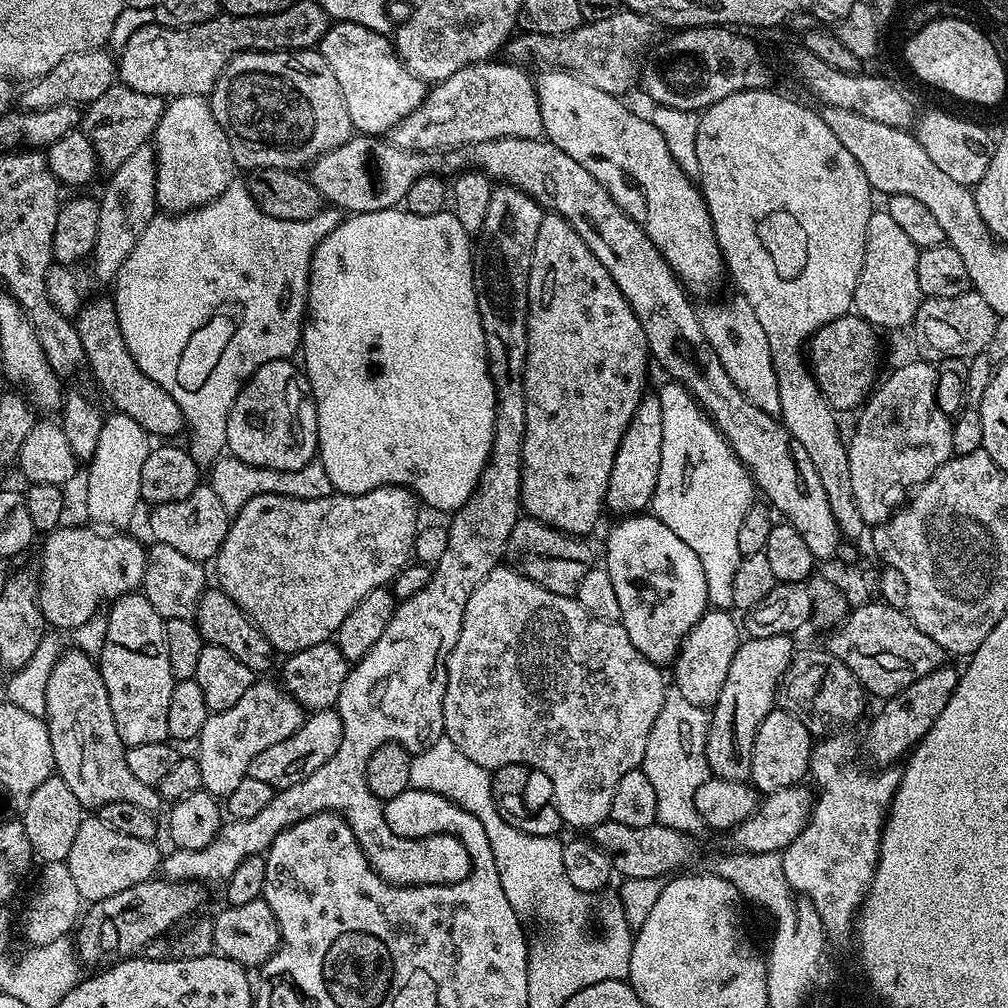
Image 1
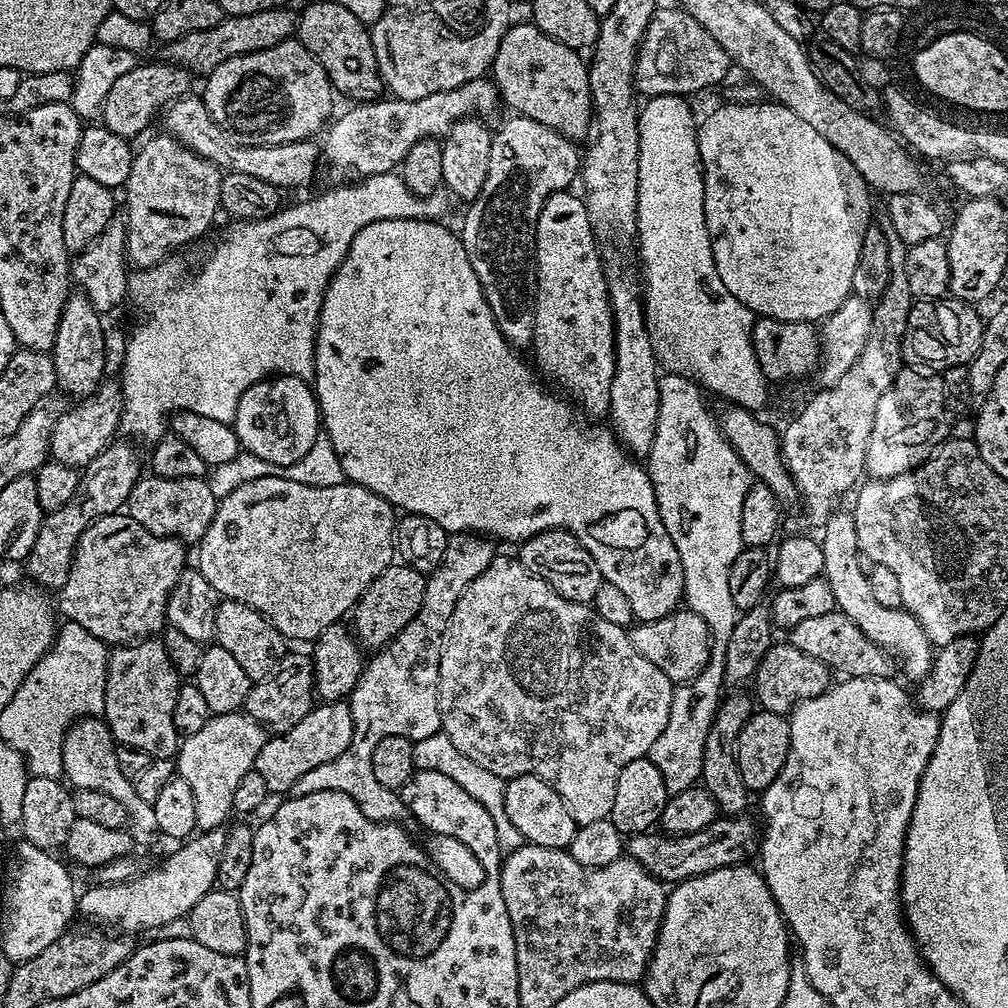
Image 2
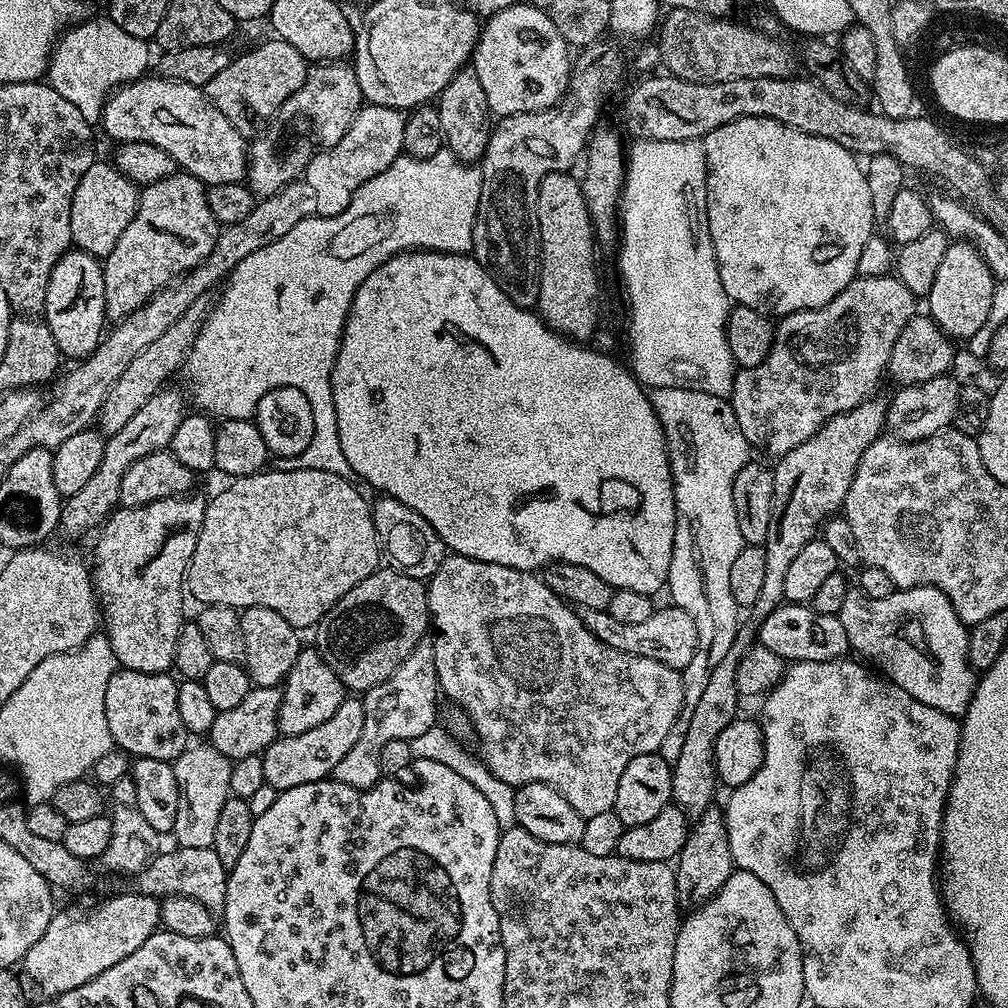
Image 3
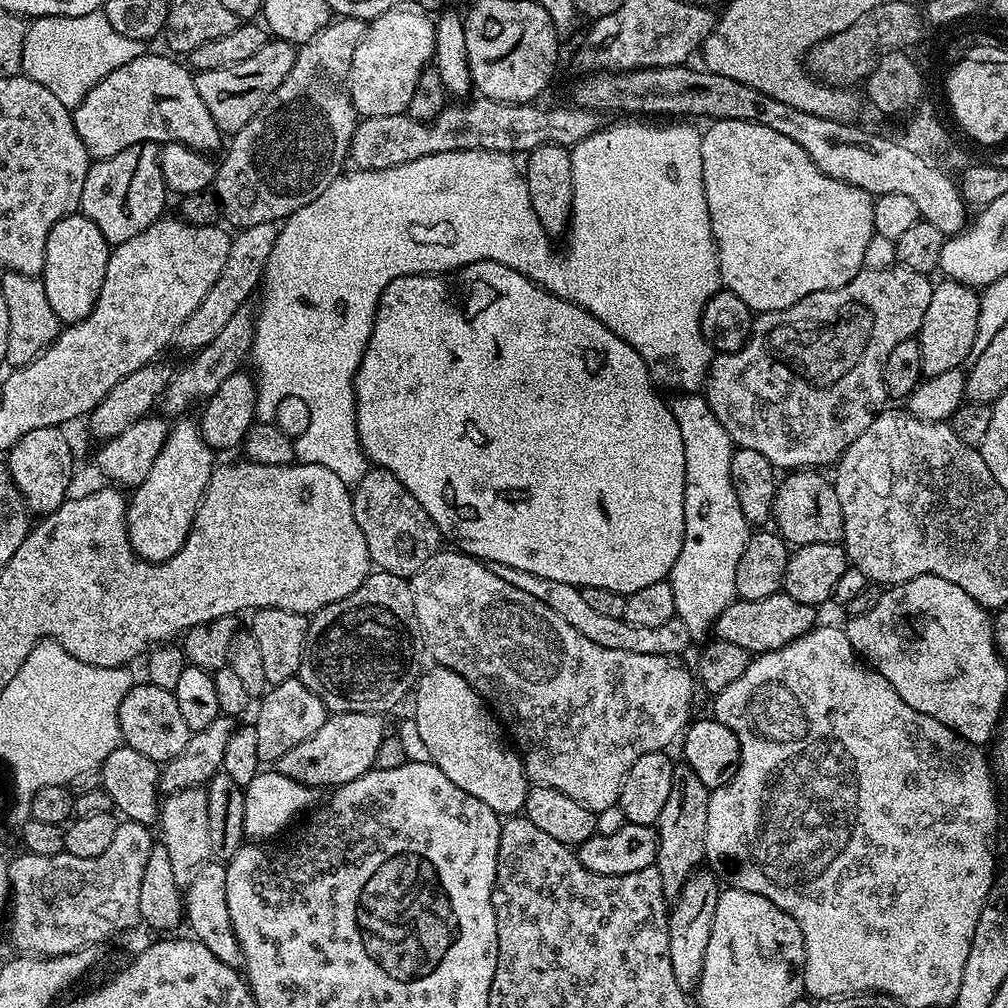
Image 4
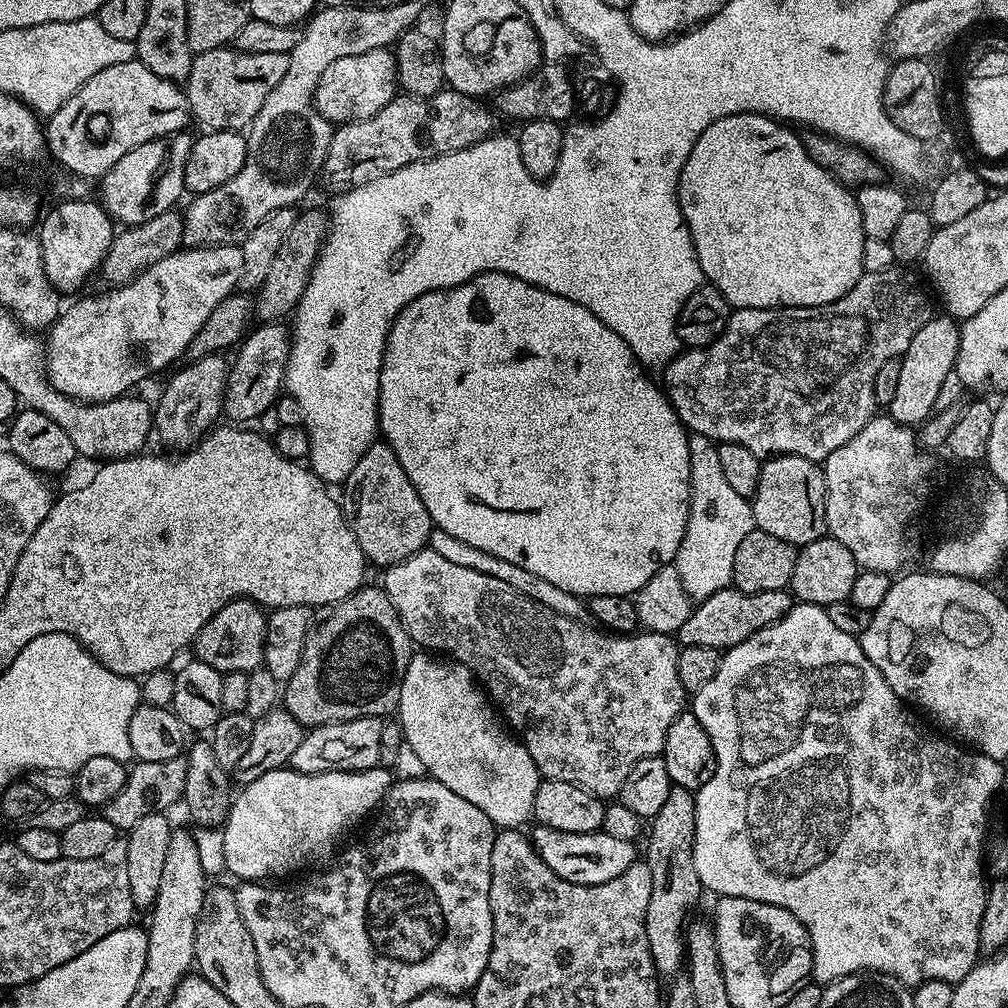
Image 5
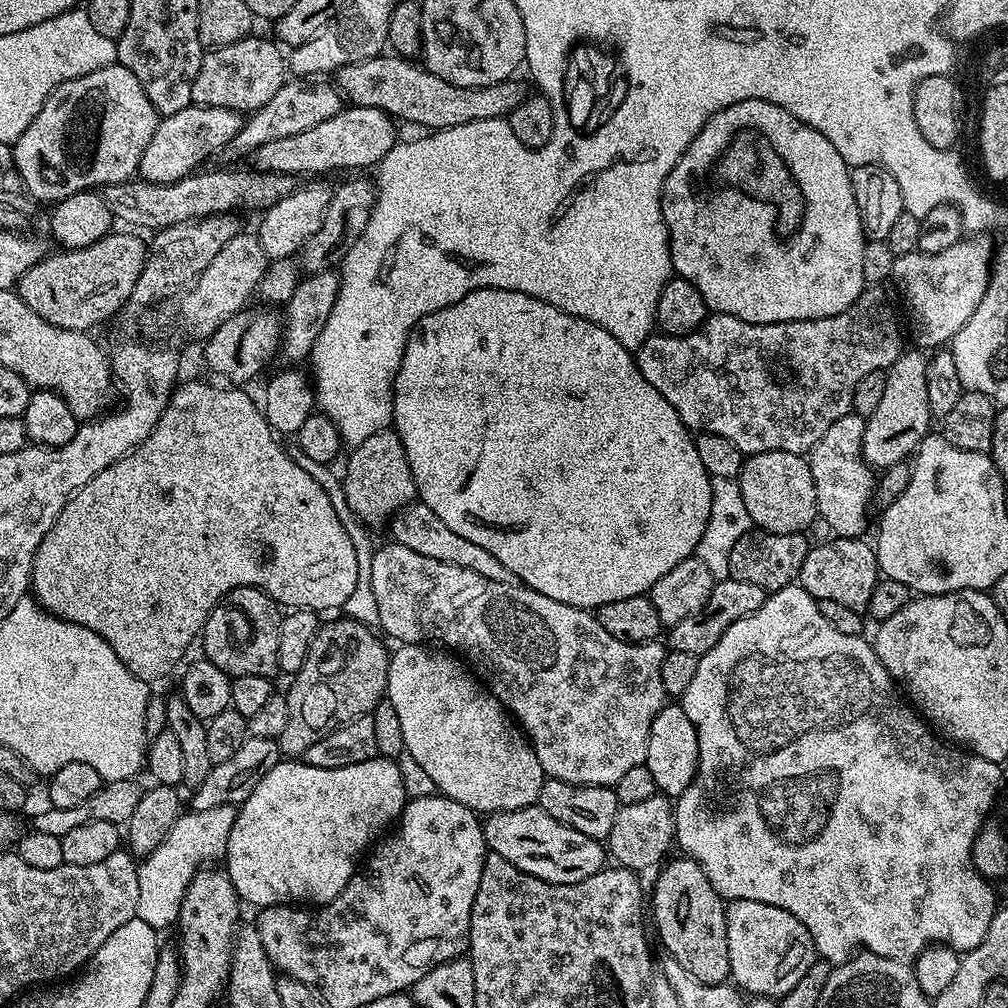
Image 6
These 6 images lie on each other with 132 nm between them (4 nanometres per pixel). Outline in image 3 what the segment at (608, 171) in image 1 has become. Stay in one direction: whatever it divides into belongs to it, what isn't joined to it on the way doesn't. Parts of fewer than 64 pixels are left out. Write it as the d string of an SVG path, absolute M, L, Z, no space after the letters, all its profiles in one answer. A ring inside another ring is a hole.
M517 2L498 14L487 17L483 21L480 38L476 41L474 67L478 82L482 82L482 90L486 90L488 108L497 117L518 114L519 112L537 112L546 110L564 97L568 88L568 79L572 77L573 57L570 55L570 45L558 34L558 26L554 26L551 16L535 3Z

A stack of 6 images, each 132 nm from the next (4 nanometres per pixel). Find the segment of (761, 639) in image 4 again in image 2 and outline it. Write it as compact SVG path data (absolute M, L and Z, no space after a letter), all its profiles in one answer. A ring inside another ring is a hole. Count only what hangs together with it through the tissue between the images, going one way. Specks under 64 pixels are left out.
M839 610L798 622L798 626L794 626L787 633L786 640L798 650L802 650L802 654L818 658L818 662L822 662L833 673L841 672L839 675L844 678L893 675L894 660L890 653L885 648L878 647L870 638L866 638L866 634L862 634L862 630L858 630L858 626Z

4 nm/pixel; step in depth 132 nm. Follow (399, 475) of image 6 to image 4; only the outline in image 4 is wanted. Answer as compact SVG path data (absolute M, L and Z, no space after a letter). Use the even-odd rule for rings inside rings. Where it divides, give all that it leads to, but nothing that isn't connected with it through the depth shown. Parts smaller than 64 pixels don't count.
M369 467L368 473L351 489L354 522L366 537L373 565L381 572L411 578L435 552L441 551L442 537L430 514L418 506L418 498L384 468Z

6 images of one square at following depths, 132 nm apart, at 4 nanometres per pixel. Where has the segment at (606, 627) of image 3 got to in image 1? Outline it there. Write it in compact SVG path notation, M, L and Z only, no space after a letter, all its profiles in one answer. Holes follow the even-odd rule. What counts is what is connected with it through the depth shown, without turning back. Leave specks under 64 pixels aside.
M709 610L691 630L676 653L676 688L681 700L694 702L694 706L707 709L716 703L718 694L722 694L722 685L726 682L726 674L730 671L730 662L734 662L734 654L742 643L742 628L728 610Z

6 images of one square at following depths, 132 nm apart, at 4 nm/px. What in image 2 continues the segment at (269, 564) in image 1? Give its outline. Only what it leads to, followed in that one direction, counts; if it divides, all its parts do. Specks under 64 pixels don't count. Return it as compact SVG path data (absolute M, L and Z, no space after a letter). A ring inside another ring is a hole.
M266 477L255 478L239 486L228 497L221 499L216 506L214 522L210 522L210 530L198 541L200 548L200 564L198 570L214 586L217 594L226 600L237 600L254 610L258 610L265 618L278 629L289 641L308 640L315 641L317 636L326 630L326 626L339 624L356 607L365 590L385 572L388 565L394 560L394 541L398 536L398 512L386 498L366 490L360 484L345 482L338 486L302 486L302 482L290 482L286 478Z

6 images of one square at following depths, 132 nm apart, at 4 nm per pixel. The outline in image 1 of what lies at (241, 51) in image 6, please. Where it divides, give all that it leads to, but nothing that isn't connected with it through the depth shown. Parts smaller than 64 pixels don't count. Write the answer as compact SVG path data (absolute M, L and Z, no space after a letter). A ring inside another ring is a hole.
M303 48L301 52L239 52L222 70L211 90L210 103L214 118L224 126L234 162L240 170L300 170L354 135L342 90L338 90L338 78L334 78L334 70L320 51L311 48Z

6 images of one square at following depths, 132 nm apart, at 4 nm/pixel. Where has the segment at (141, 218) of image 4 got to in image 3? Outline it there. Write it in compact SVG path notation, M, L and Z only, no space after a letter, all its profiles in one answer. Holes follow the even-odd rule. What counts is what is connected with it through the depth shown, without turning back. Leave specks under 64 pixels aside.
M97 159L96 163L82 174L78 182L78 190L74 190L74 202L70 202L70 234L73 245L81 252L89 252L91 256L103 258L114 250L118 238L122 238L122 230L130 226L130 218L138 210L141 189L126 174L118 171L115 163Z

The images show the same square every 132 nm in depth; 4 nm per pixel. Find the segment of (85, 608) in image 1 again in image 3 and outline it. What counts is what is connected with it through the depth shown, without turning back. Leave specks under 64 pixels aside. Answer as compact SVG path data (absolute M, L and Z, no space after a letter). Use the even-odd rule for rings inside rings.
M196 495L171 496L137 508L117 507L99 529L96 553L90 556L90 571L102 609L102 628L121 669L158 674L168 672L174 665L178 630L186 620L184 596L186 600L188 563L194 558L194 546L198 546L198 534L202 530L206 507L205 497Z

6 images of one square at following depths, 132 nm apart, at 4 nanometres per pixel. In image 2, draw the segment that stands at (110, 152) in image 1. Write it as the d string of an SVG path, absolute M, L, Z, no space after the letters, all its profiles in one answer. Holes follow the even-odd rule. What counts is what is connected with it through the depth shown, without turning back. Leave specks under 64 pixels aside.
M159 62L160 64L137 63L130 74L122 74L118 82L114 82L110 94L106 94L102 123L114 134L129 142L135 141L135 136L143 137L149 131L152 119L157 119L158 113L173 104L175 100L181 100L189 95L193 77L185 68L179 68L177 64Z

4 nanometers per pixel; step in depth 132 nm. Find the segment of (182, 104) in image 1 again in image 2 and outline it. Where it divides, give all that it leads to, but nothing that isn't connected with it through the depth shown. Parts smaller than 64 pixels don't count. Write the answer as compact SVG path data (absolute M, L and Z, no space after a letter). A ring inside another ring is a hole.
M149 135L143 141L145 144L138 148L130 166L130 178L123 186L125 196L124 200L122 196L122 204L123 207L124 204L128 207L128 216L126 215L128 258L137 269L153 268L155 264L161 264L173 254L179 253L176 251L183 244L198 239L215 222L216 212L221 211L221 169L211 164L206 158L199 156L197 152L190 151L183 142L175 140L173 136L159 135Z

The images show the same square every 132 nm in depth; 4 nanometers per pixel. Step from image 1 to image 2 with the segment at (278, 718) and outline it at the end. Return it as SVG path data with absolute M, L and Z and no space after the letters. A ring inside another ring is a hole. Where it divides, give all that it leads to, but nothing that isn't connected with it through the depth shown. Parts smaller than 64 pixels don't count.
M243 710L227 712L221 716L213 715L206 722L206 726L202 726L202 730L198 730L198 734L183 737L174 759L177 773L190 785L190 791L194 794L197 829L219 828L229 823L228 816L233 815L234 789L238 786L242 774L253 771L258 758L258 750L262 750L262 746L268 741L268 738L269 733L264 725L258 723L254 718L250 718L248 713Z

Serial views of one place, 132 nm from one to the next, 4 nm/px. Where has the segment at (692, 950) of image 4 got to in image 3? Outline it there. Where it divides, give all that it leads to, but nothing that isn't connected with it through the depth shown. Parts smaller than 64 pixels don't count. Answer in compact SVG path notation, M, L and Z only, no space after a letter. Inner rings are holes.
M719 807L707 808L691 825L686 842L682 846L680 855L675 861L676 893L681 909L691 910L705 904L730 878L734 871L730 842L726 834L726 822L723 811Z

